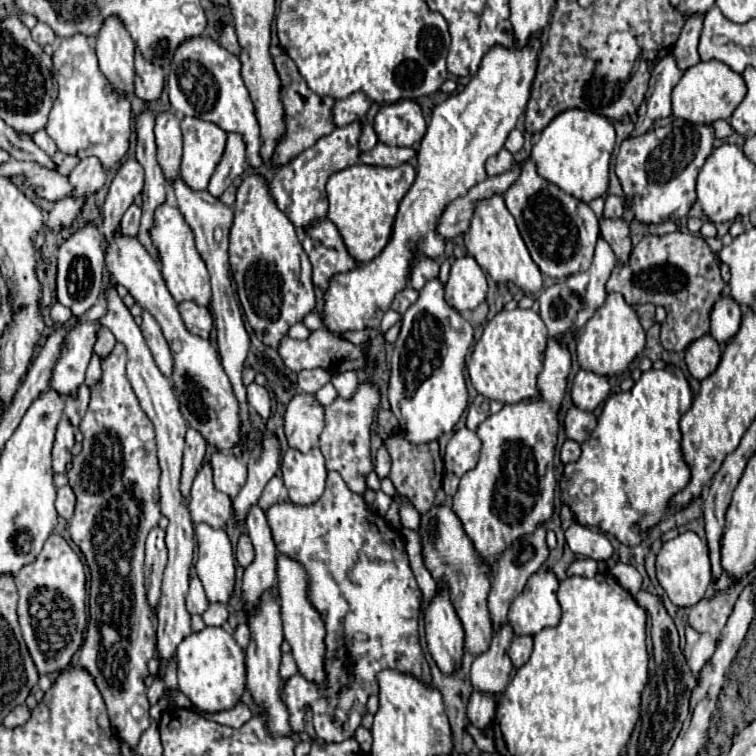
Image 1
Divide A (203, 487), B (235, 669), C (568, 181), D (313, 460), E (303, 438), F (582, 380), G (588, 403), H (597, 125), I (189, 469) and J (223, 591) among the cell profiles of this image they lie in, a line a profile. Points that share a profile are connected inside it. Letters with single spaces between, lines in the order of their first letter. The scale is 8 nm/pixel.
A
B
C H
D
E
F G
I
J

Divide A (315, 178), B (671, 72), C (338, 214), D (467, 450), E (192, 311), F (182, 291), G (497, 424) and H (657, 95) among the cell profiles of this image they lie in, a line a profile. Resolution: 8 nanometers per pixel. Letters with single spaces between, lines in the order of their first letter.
A
B H
C
D
E
F
G

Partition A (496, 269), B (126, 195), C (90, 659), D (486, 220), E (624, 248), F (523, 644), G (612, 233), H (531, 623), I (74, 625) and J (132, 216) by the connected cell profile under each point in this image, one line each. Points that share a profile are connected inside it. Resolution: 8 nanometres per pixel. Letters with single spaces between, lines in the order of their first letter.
A D
B
C
E G
F
H
I
J

